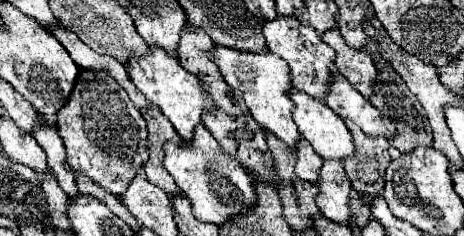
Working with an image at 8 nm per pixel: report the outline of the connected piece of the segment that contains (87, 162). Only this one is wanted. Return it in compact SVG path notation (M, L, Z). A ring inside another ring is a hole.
M89 69L79 71L71 97L57 113L57 129L65 143L67 163L71 165L71 169L103 185L103 189L111 191L113 195L123 193L127 181L131 181L131 177L135 177L137 171L143 167L143 161L147 161L147 127L143 115L131 103L127 91L105 71L89 71Z

